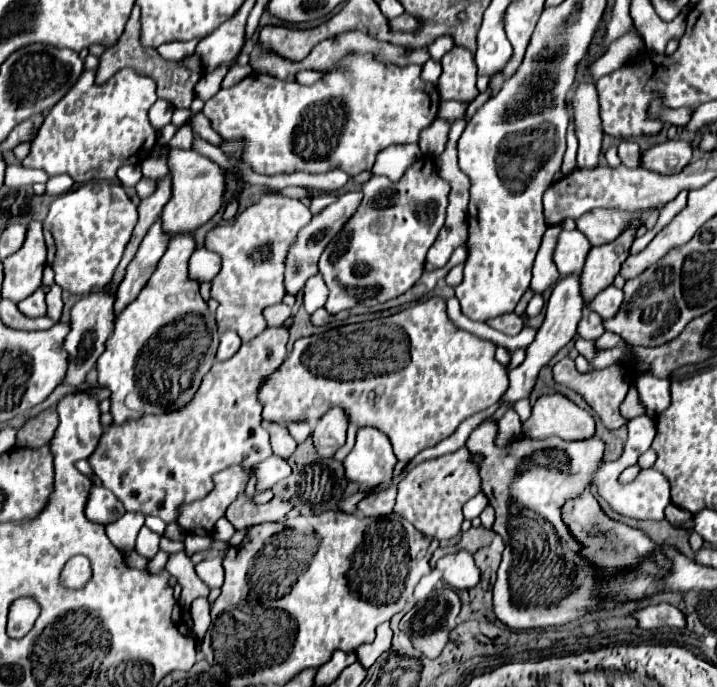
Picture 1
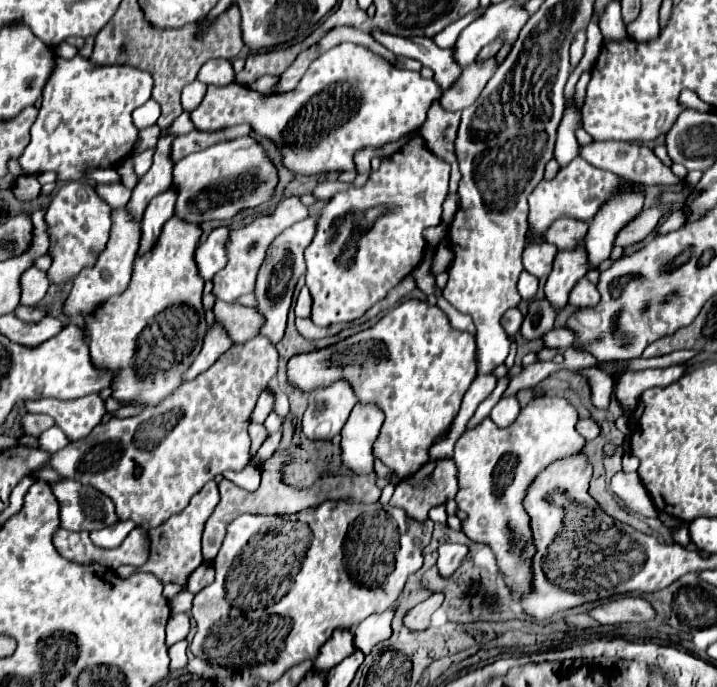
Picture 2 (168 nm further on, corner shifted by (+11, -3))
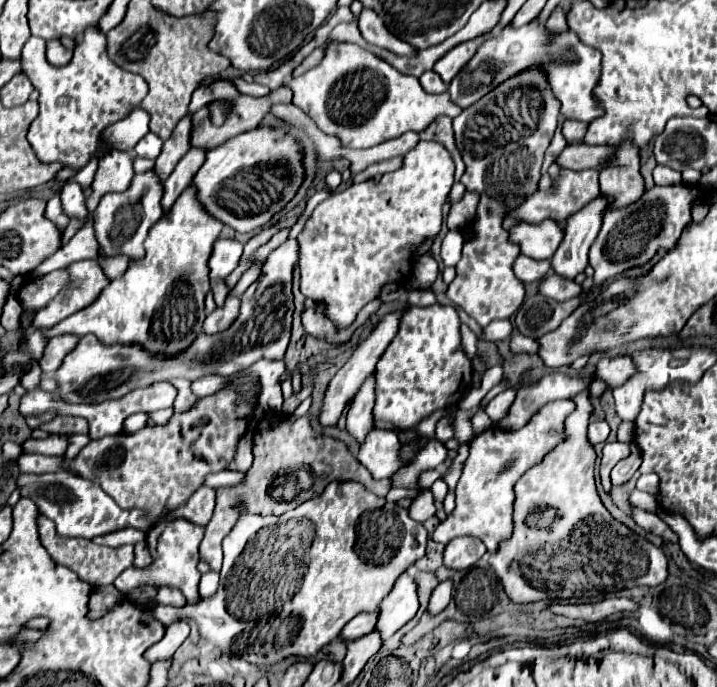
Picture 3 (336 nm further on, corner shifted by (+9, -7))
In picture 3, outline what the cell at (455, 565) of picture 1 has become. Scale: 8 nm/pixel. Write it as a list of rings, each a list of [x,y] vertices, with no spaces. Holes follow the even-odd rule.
[[[454,539],[444,549],[444,565],[448,569],[464,571],[470,569],[482,555],[486,553],[486,547],[478,539]]]

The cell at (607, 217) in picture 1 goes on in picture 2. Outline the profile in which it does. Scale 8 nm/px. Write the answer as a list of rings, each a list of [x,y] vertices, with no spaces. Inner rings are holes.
[[[556,219],[556,223],[552,223],[552,227],[544,233],[544,241],[556,245],[558,249],[572,249],[584,241],[586,231],[588,225],[576,219]]]

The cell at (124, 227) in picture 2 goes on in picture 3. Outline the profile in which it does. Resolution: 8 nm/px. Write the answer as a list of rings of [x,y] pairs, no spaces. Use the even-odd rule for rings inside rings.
[[[154,171],[138,173],[134,177],[134,183],[124,193],[106,193],[100,199],[96,211],[92,213],[100,253],[106,257],[126,255],[130,261],[142,259],[144,239],[150,227],[162,217],[160,199],[162,199],[162,183],[158,183],[158,177],[154,175]]]

